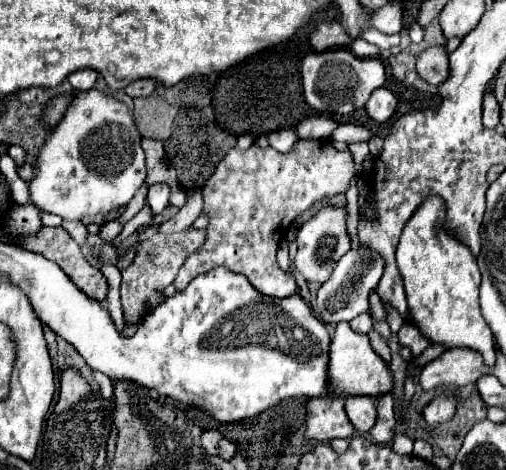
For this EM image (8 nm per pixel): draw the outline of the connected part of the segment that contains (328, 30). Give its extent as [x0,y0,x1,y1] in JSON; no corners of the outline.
[310,22,350,52]

